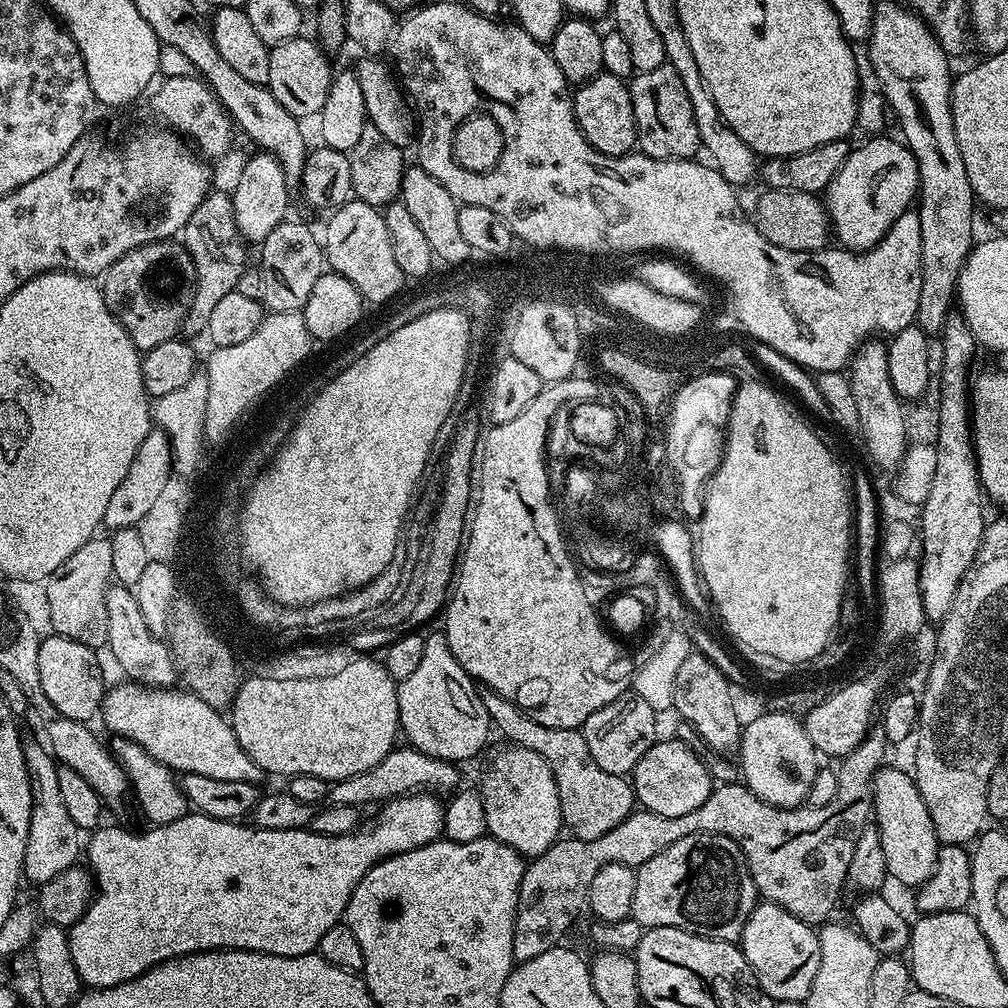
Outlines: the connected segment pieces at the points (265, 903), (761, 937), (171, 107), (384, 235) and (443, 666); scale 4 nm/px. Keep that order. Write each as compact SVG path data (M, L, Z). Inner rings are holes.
M427 791L413 792L410 796L398 796L395 800L387 801L379 809L380 812L372 821L361 823L347 832L344 836L323 836L308 828L294 830L266 830L249 826L244 822L219 820L204 816L200 812L178 818L178 822L158 824L145 827L145 832L131 832L128 828L104 828L100 826L86 840L87 867L92 873L95 895L92 903L84 911L80 921L73 924L68 932L70 954L74 958L74 966L78 970L81 981L89 989L99 990L118 986L122 982L130 982L143 972L149 972L163 960L174 960L178 956L189 956L195 952L219 952L225 948L245 948L251 952L265 952L275 956L307 956L315 953L322 942L322 934L330 930L330 926L341 923L346 906L350 902L350 894L354 894L354 886L363 878L379 860L387 856L397 856L406 850L414 850L418 846L426 846L430 842L441 839L444 830L444 804L435 795Z
M757 903L738 941L748 965L754 970L762 990L774 1002L807 1000L819 968L819 938L811 924L794 918L782 906Z
M199 75L167 78L163 83L152 100L152 112L160 119L157 121L194 144L196 140L195 147L201 157L224 155L230 146L234 126L220 99L208 84Z
M353 198L331 213L322 232L322 247L327 267L344 276L360 291L369 305L384 304L392 300L406 284L402 270L394 259L394 246L390 246L390 230L386 230L384 213L379 207Z
M436 630L424 636L419 665L410 673L410 678L399 681L396 697L403 735L408 735L407 743L417 748L419 752L439 760L461 762L460 760L468 760L471 756L478 755L480 751L481 753L485 751L484 743L488 740L488 728L490 732L490 717L486 706L482 706L480 688L477 681L468 676L466 670L462 670L458 658L454 658L443 631Z

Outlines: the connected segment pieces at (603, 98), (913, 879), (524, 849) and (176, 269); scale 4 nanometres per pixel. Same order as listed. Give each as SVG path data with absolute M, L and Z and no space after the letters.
M601 72L599 76L575 89L572 109L582 134L590 146L594 146L594 150L607 156L626 156L637 147L632 94L625 81L608 72Z
M881 767L872 780L874 827L882 838L882 851L886 853L889 877L916 890L934 874L941 843L915 779L909 773L907 776L900 768L888 767Z
M509 744L490 748L487 756L478 783L485 807L487 833L526 858L540 856L559 839L563 827L561 799L549 763L537 751Z
M175 239L150 242L146 246L138 246L138 250L130 250L130 254L118 258L118 262L108 267L102 276L102 291L106 306L122 322L126 334L130 334L134 346L143 354L161 342L177 339L178 333L183 329L184 319L192 307L192 296L196 292L194 262L183 243Z

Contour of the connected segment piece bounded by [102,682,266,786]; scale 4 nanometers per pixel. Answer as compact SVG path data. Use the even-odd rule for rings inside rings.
M123 682L117 688L109 687L102 705L104 724L110 731L116 732L117 737L138 742L158 762L162 762L177 774L202 774L206 777L221 779L222 781L246 781L261 785L266 773L242 748L234 734L231 723L221 714L219 709L207 705L202 698L189 690L172 692L171 687L153 688L135 682Z

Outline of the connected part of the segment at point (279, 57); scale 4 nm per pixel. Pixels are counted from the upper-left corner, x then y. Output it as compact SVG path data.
M301 34L290 42L282 42L270 49L270 78L266 87L298 118L304 116L319 117L326 106L326 94L330 94L334 68L328 65L325 49L315 39L307 40Z

